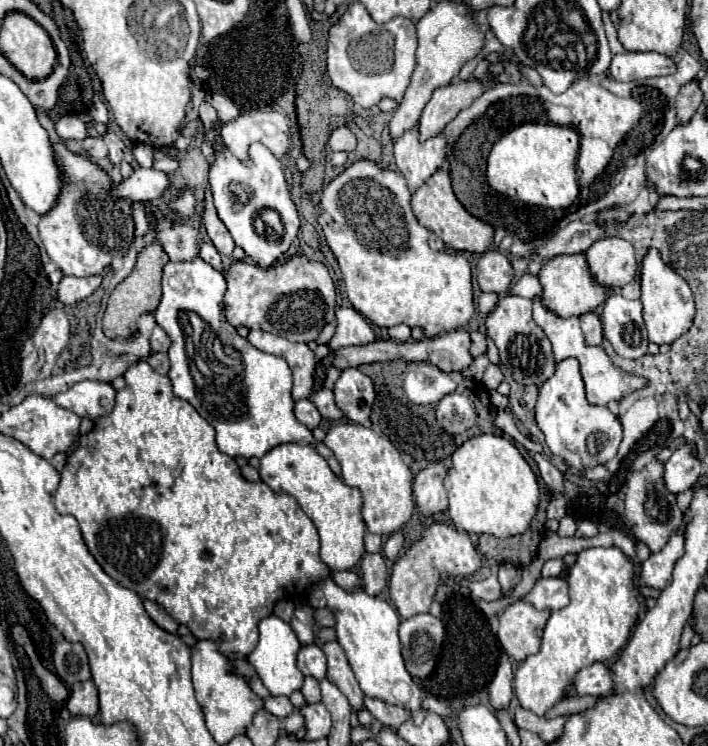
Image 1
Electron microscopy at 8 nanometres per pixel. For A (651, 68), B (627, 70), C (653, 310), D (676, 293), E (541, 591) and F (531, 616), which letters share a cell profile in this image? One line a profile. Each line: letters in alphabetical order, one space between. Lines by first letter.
A B
C D
E
F

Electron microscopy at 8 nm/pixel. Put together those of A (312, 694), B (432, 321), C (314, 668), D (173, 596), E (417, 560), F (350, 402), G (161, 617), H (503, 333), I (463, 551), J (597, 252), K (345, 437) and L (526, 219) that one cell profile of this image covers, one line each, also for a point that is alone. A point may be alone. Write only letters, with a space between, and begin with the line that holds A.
A
B
C
D
E I
F
G
H
J
K
L

